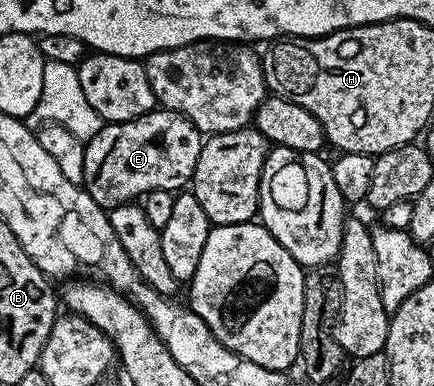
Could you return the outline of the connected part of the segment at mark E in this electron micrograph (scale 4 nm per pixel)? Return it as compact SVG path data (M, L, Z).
M161 106L128 122L103 123L102 129L85 141L82 184L86 193L107 210L137 201L147 192L185 189L193 181L203 139L203 133L187 116Z

